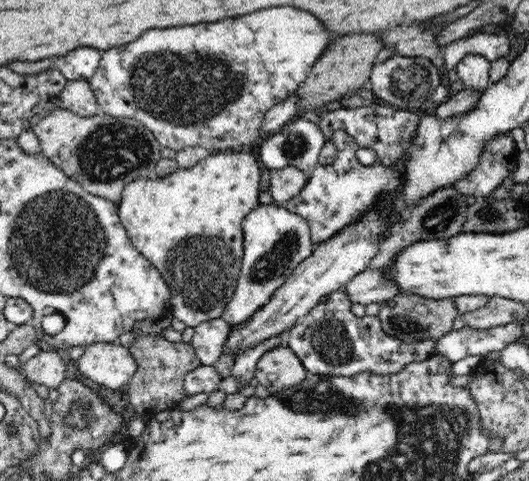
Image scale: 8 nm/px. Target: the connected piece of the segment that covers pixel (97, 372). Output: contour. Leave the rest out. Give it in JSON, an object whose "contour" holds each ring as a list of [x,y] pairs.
{"contour":[[[100,342],[86,346],[84,354],[77,360],[79,375],[114,391],[123,391],[138,369],[138,362],[130,349],[118,342]]]}

